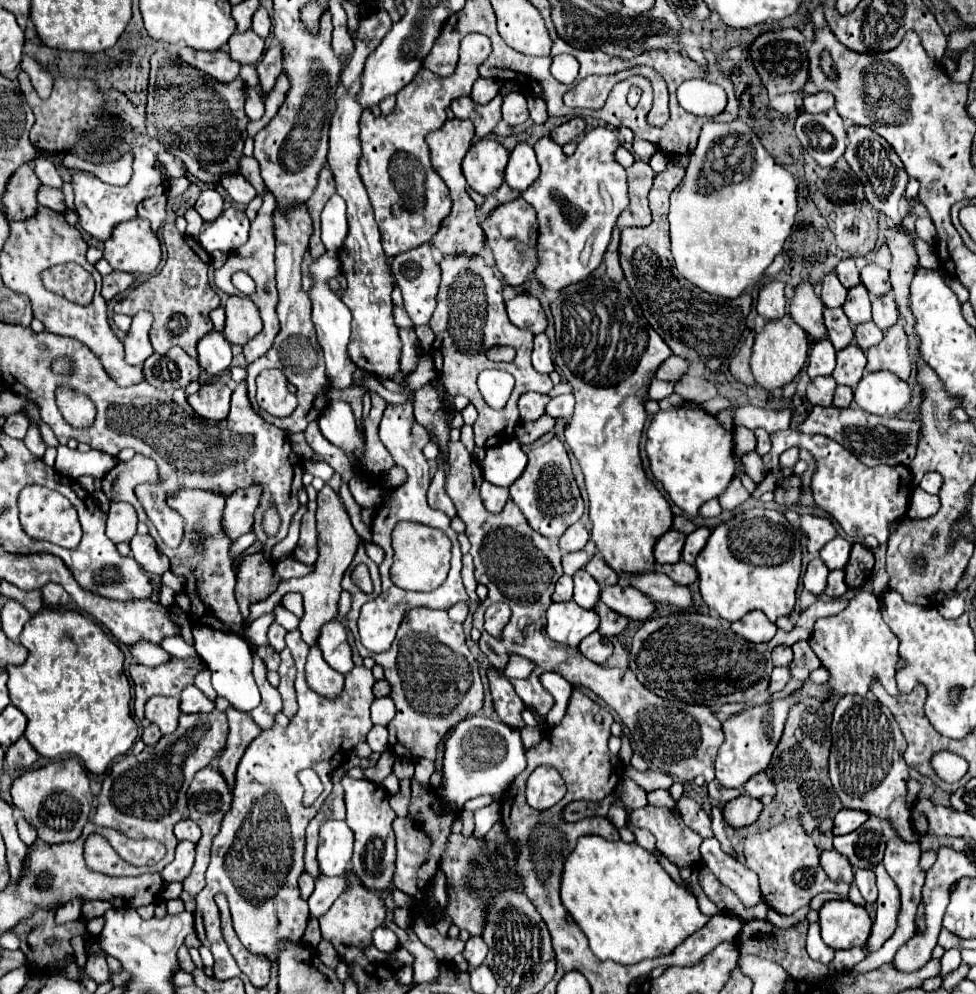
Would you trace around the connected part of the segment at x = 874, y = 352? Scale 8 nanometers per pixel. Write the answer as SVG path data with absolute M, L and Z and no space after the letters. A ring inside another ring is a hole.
M895 324L885 332L885 338L871 348L871 372L889 370L901 380L911 376L911 356L907 350L907 334L901 324Z

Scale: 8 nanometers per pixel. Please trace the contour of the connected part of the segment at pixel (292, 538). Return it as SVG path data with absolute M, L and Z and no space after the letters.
M300 506L298 511L294 514L291 520L288 535L281 542L275 545L272 550L273 560L279 561L286 558L297 546L301 520L306 511L307 508L305 506Z

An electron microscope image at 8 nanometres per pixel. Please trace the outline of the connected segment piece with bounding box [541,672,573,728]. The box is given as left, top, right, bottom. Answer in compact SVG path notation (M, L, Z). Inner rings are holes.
M545 672L545 674L541 676L541 682L543 686L551 692L551 696L555 698L553 708L551 708L549 714L545 716L547 726L553 728L555 724L559 724L559 720L563 718L563 714L565 714L565 710L567 710L567 704L569 704L571 692L573 692L573 686L571 686L565 678L561 678L559 674L553 674L553 672Z

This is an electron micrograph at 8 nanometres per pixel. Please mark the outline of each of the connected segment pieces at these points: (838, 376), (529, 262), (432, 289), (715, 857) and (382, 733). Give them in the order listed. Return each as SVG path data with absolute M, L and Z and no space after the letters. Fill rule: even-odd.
M849 344L841 352L837 352L837 366L833 370L835 382L855 388L859 384L859 380L863 378L865 364L867 364L865 352L861 348L857 348L855 344Z
M521 196L513 202L501 204L497 210L491 212L489 218L483 220L483 232L487 236L487 244L493 250L495 264L501 270L501 274L505 276L507 284L521 286L535 274L535 268L539 266L539 260L537 260L537 236L539 234L537 234L537 230L539 228L537 228L535 210Z
M421 244L415 250L409 250L409 252L403 252L403 254L395 256L391 272L393 272L397 284L399 284L401 292L403 292L405 310L407 310L411 322L415 326L429 324L429 318L431 318L431 314L435 310L435 296L437 296L439 280L441 280L441 270L439 270L439 266L435 264L435 260L431 256L429 244Z
M717 838L703 840L701 860L715 874L715 878L719 882L729 886L743 900L745 906L755 906L755 904L763 902L757 876L747 866L737 862L733 856L725 854L721 850Z
M373 726L367 734L367 744L373 752L385 752L387 750L387 728L385 726Z

